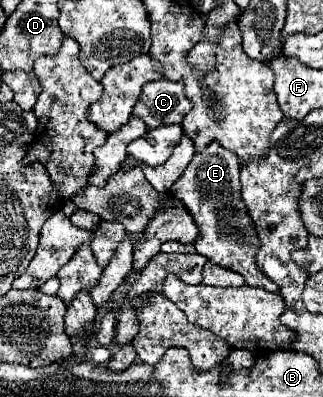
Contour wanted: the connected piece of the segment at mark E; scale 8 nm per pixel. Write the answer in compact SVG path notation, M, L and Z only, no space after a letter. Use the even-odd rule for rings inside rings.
M211 143L203 153L195 153L185 173L171 187L171 193L183 203L183 207L187 207L187 211L191 211L195 223L199 223L199 239L195 241L199 255L219 267L243 275L249 287L261 287L275 293L279 287L257 267L255 255L259 251L259 235L241 199L239 169L239 159L231 151L223 149L219 143Z

